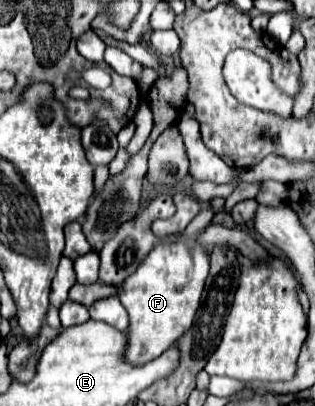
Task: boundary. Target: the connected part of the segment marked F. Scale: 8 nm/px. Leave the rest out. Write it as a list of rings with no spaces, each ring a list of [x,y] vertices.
[[[181,238],[175,244],[159,244],[147,254],[135,274],[125,278],[119,292],[119,300],[129,314],[129,340],[123,360],[135,366],[147,364],[171,348],[191,328],[207,274],[209,254],[195,242],[195,238]]]

